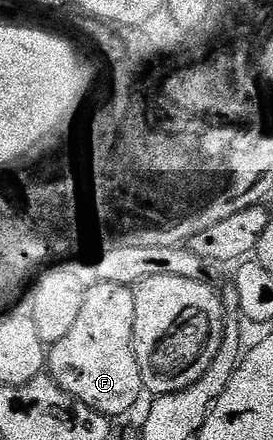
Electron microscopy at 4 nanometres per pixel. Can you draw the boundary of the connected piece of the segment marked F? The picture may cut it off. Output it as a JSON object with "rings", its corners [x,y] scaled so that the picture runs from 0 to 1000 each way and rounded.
{"rings":[[[341,639],[311,657],[300,682],[300,709],[271,745],[227,764],[227,773],[187,780],[168,805],[168,848],[198,861],[212,882],[227,882],[282,914],[315,918],[366,941],[392,941],[399,952],[425,955],[436,941],[484,932],[531,893],[520,845],[505,845],[505,818],[491,809],[491,657],[447,645],[388,645]]]}

